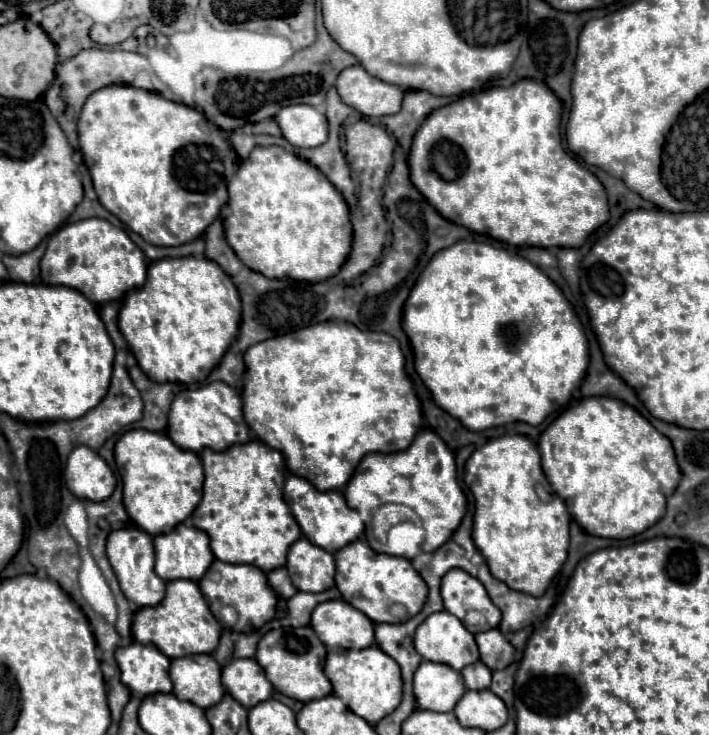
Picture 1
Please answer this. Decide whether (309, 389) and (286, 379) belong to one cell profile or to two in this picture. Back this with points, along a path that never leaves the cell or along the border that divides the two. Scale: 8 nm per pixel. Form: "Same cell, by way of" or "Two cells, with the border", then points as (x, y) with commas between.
Same cell, by way of (296, 386)

